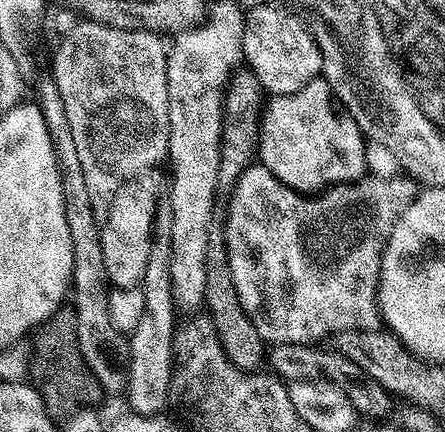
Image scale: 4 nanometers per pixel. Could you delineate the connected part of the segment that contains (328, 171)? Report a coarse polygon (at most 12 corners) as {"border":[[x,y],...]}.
{"border":[[316,77],[271,95],[257,159],[294,191],[368,174],[357,121]]}

